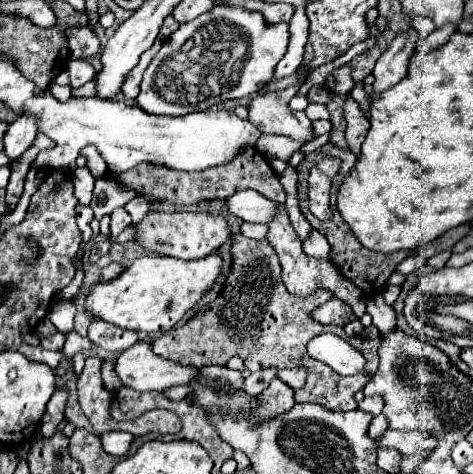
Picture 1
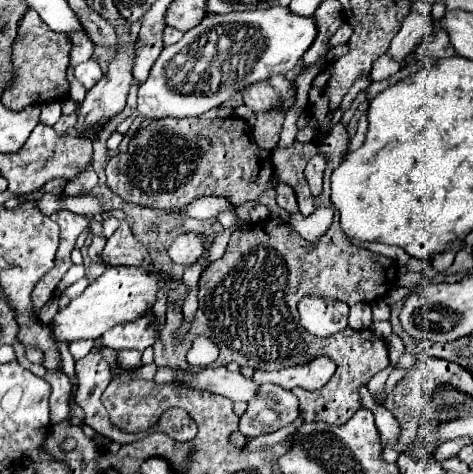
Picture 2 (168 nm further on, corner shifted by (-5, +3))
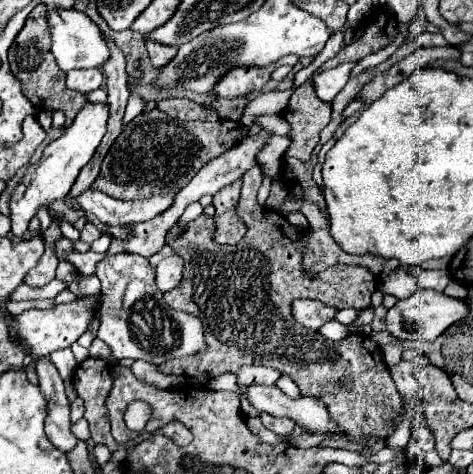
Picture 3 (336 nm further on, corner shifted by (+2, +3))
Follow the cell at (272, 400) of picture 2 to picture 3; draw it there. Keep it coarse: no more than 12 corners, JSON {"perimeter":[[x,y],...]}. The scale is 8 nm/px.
{"perimeter":[[261,414],[265,428],[281,438],[287,438],[295,428],[293,420]]}

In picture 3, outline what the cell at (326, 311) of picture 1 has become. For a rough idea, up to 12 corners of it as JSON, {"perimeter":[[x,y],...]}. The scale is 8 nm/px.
{"perimeter":[[293,300],[291,312],[301,326],[319,330],[333,320],[335,308],[319,300]]}

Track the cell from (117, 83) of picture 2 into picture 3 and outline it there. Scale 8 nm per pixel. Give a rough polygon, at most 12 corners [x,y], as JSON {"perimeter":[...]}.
{"perimeter":[[85,104],[11,194],[21,238],[37,208],[67,196],[105,136],[107,104]]}

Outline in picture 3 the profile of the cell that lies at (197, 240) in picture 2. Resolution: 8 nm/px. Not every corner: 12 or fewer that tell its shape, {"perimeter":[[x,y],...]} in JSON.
{"perimeter":[[167,256],[155,268],[157,288],[169,292],[179,286],[183,260]]}

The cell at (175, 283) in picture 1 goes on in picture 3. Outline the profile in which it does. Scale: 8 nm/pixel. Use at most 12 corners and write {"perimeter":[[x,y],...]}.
{"perimeter":[[99,296],[13,316],[11,338],[35,358],[69,348]]}

